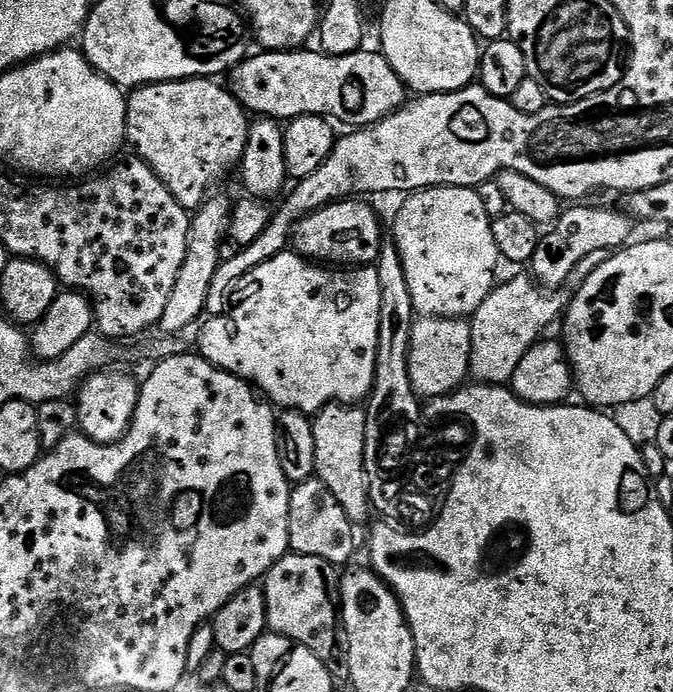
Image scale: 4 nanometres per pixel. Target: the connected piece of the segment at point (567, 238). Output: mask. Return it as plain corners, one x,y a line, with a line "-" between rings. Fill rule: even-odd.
584,206
565,207
556,223
541,235
538,250
534,250
530,272
536,283
545,290
560,290
564,283
567,285
578,262
582,262
586,254
594,254
594,250
619,250
633,239
633,221
623,211
580,207

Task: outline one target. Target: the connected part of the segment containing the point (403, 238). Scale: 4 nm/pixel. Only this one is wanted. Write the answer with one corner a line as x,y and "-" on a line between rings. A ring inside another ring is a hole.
423,188
420,192
411,193
405,200
408,201
396,212
396,225
393,226
392,232
396,235
394,243
402,260
402,270
406,272
406,286
410,286
410,302
414,302
414,310
417,317
437,316
438,318
450,318
451,320
462,320
472,317
478,310
478,306
482,306
482,302
486,302
486,298
492,293
493,288
496,287
498,283
496,267
502,264
498,242
494,242
492,220
482,206
482,198
479,191
475,188

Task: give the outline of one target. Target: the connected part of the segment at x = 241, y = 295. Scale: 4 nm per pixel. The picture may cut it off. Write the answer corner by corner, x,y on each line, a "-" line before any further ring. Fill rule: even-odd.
285,250
262,262
254,270
246,273
239,281
234,292
237,304
229,307
220,316
213,316
203,321
204,329
200,332
199,355
209,360
216,368
226,370
246,383
255,386
262,393
265,401
271,402
277,409
291,410
305,414
321,412
327,404
359,405
367,401
376,373
376,355
378,354
378,314
382,314
382,286
378,286
378,274
372,266
352,266
347,270
333,270
316,262
309,262
291,250

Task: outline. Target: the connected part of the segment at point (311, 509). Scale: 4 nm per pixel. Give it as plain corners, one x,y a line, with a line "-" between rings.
315,478
295,485
290,498
290,514
288,515
289,549
310,558
322,558
327,564
339,566
344,564
356,552
356,536
354,525
346,518
346,510
338,506
338,500
322,482

